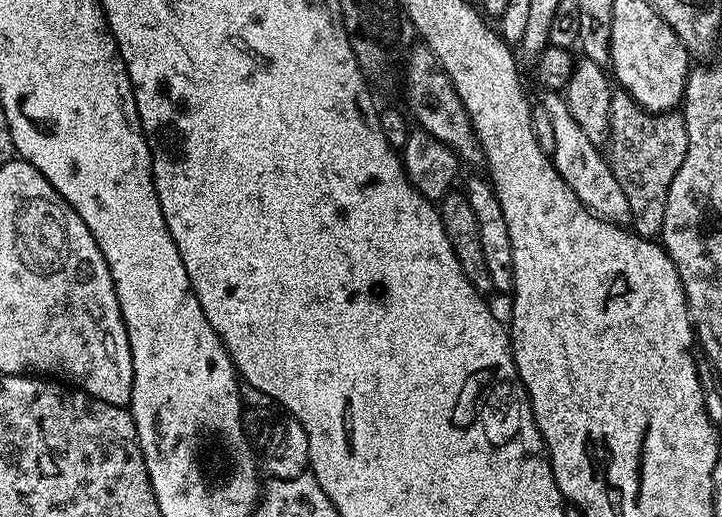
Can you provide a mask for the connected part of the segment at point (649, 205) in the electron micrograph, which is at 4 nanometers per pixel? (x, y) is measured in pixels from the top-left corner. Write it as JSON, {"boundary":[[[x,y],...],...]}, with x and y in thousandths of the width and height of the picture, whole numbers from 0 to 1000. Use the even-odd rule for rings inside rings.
{"boundary":[[[864,182],[860,188],[860,193],[857,188],[852,195],[850,215],[842,222],[839,308],[856,360],[861,360],[861,375],[867,375],[867,391],[875,408],[874,439],[886,456],[909,460],[922,422],[922,375],[928,375],[928,352],[934,352],[934,337],[939,337],[939,321],[945,321],[945,306],[950,306],[950,236],[940,215],[895,217],[877,197],[874,186]]]}

